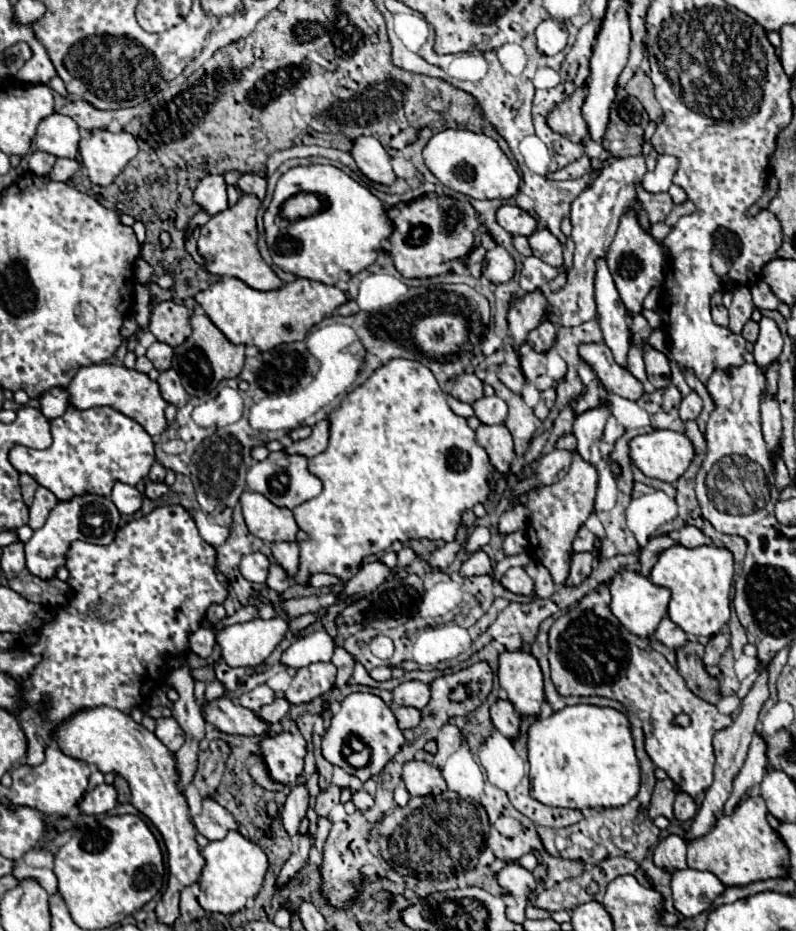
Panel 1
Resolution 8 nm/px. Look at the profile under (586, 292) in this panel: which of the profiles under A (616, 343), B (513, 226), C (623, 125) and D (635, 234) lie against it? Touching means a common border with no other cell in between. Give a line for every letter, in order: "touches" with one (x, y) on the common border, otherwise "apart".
A: touches (594, 287)
B: apart
C: touches (629, 156)
D: touches (618, 226)

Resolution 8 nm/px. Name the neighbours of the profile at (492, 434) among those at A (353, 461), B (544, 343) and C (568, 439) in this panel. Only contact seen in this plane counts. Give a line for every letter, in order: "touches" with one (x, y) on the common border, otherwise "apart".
A: touches (484, 450)
B: apart
C: apart

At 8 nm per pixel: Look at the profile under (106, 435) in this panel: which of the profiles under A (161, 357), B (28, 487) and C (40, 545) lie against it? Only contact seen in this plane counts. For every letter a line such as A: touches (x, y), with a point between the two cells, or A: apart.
A: apart
B: touches (31, 477)
C: touches (86, 494)

